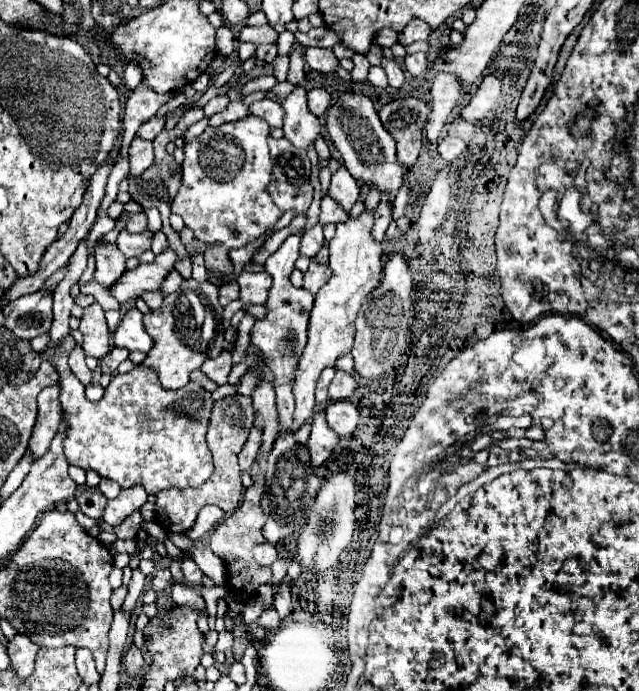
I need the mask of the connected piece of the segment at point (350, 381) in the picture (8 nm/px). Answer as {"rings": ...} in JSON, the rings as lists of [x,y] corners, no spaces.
{"rings":[[[336,371],[336,377],[332,379],[332,383],[328,387],[328,395],[332,401],[346,401],[352,397],[354,389],[356,389],[354,377],[350,377],[344,371]]]}

